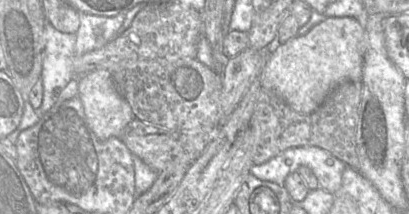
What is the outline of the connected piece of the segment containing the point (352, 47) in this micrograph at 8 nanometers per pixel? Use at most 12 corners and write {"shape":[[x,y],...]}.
{"shape":[[329,17],[283,44],[262,87],[314,112],[341,82],[361,80],[366,33]]}

